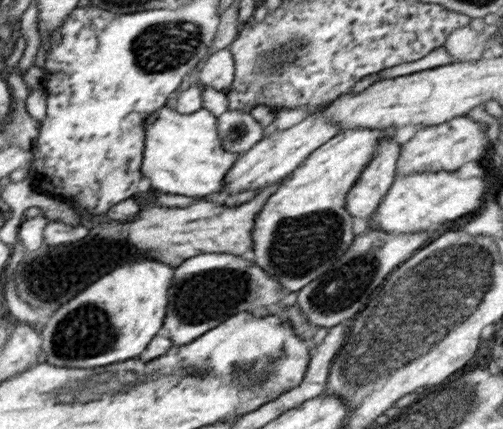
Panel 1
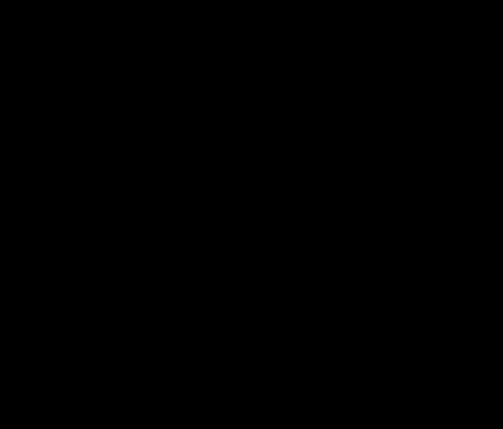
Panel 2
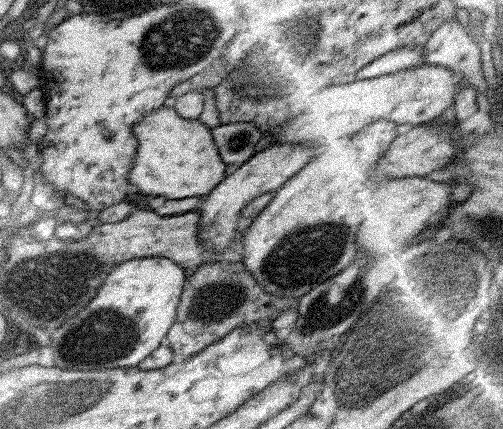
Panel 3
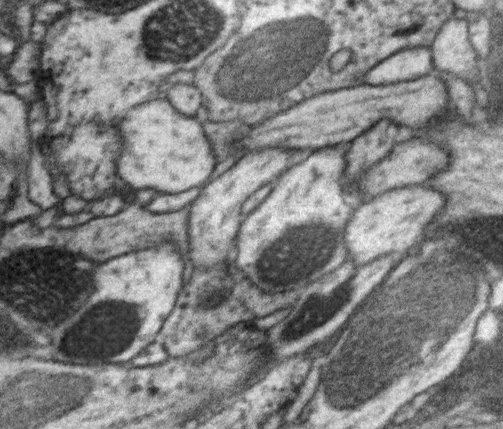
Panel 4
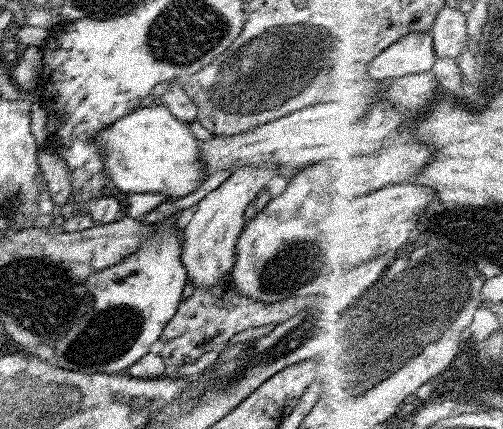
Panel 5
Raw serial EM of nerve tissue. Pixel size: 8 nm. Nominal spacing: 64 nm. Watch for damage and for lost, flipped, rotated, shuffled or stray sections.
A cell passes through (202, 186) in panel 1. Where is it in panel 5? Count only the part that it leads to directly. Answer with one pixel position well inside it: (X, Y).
(149, 151)

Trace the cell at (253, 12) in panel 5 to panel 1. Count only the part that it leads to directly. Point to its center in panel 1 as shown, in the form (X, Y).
(308, 53)

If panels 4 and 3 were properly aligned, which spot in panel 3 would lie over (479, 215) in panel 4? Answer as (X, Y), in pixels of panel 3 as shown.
(475, 209)

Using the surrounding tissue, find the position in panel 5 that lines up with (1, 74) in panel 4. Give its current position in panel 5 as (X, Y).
(1, 82)

